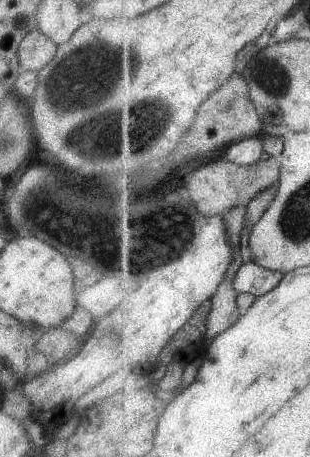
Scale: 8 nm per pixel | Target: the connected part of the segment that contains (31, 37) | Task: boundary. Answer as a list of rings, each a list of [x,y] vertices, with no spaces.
[[[37,29],[30,31],[17,48],[21,70],[38,72],[55,55],[56,47]]]

